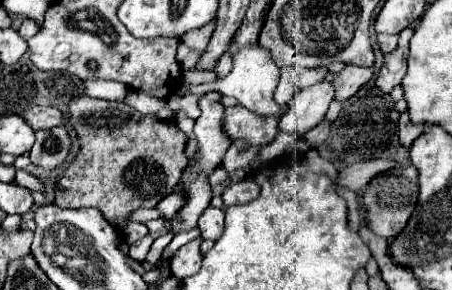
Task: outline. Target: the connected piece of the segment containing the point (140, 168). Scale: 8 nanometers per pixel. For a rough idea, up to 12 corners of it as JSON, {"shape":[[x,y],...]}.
{"shape":[[76,96],[80,150],[54,180],[60,208],[94,206],[124,232],[174,192],[176,124]]}

